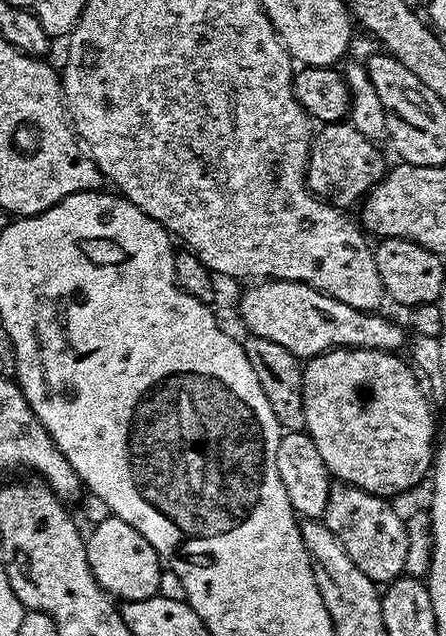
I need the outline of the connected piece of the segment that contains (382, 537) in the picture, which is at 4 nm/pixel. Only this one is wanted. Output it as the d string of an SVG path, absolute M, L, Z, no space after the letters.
M341 481L331 482L324 522L338 538L344 553L352 557L356 569L375 585L389 585L405 572L408 555L407 520L393 507L389 498L373 495Z

